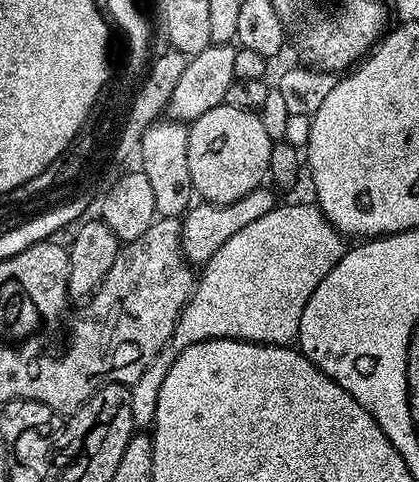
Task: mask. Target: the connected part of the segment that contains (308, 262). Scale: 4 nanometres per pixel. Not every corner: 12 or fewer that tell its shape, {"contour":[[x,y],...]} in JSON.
{"contour":[[277,204],[198,273],[131,386],[156,420],[178,353],[210,339],[291,346],[346,252],[319,205]]}

